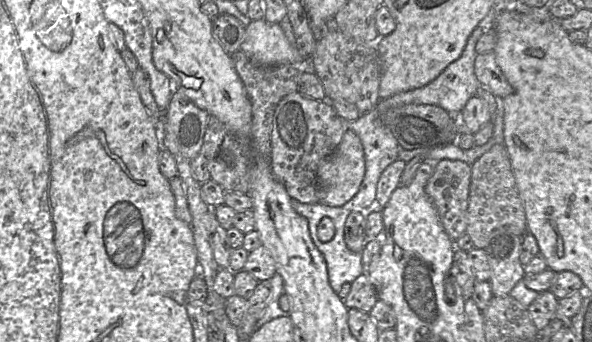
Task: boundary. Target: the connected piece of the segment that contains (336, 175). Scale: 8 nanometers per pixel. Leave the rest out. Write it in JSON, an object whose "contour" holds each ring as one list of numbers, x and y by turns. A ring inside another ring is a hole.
{"contour":[[351,130,344,131,336,150,319,165,321,200,331,207,347,203,358,192,365,174,362,143]]}

